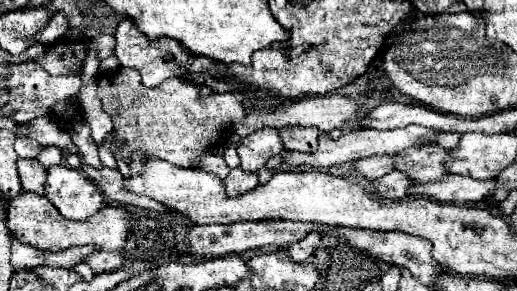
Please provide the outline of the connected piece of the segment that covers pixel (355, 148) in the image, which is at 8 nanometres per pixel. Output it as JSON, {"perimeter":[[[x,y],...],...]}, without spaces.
{"perimeter":[[[408,125],[402,129],[386,129],[386,131],[374,131],[374,129],[358,129],[358,131],[350,131],[350,133],[342,133],[338,139],[332,139],[330,135],[322,133],[320,135],[320,159],[318,165],[328,167],[334,163],[342,163],[342,161],[354,161],[354,159],[364,159],[364,157],[372,157],[372,155],[394,155],[394,153],[402,153],[404,149],[410,147],[418,147],[418,145],[426,145],[426,139],[430,143],[436,143],[444,149],[456,149],[458,141],[460,141],[460,133],[444,133],[444,131],[434,131],[428,127],[420,127],[420,125]]]}

